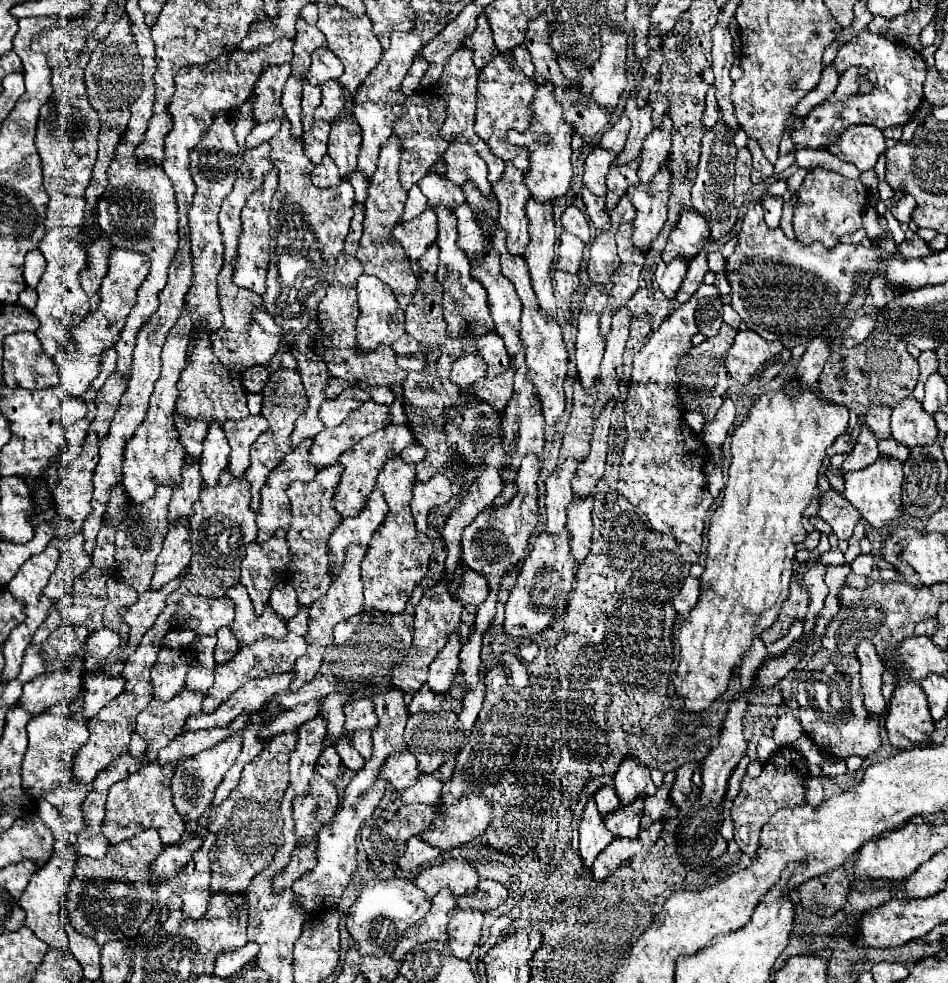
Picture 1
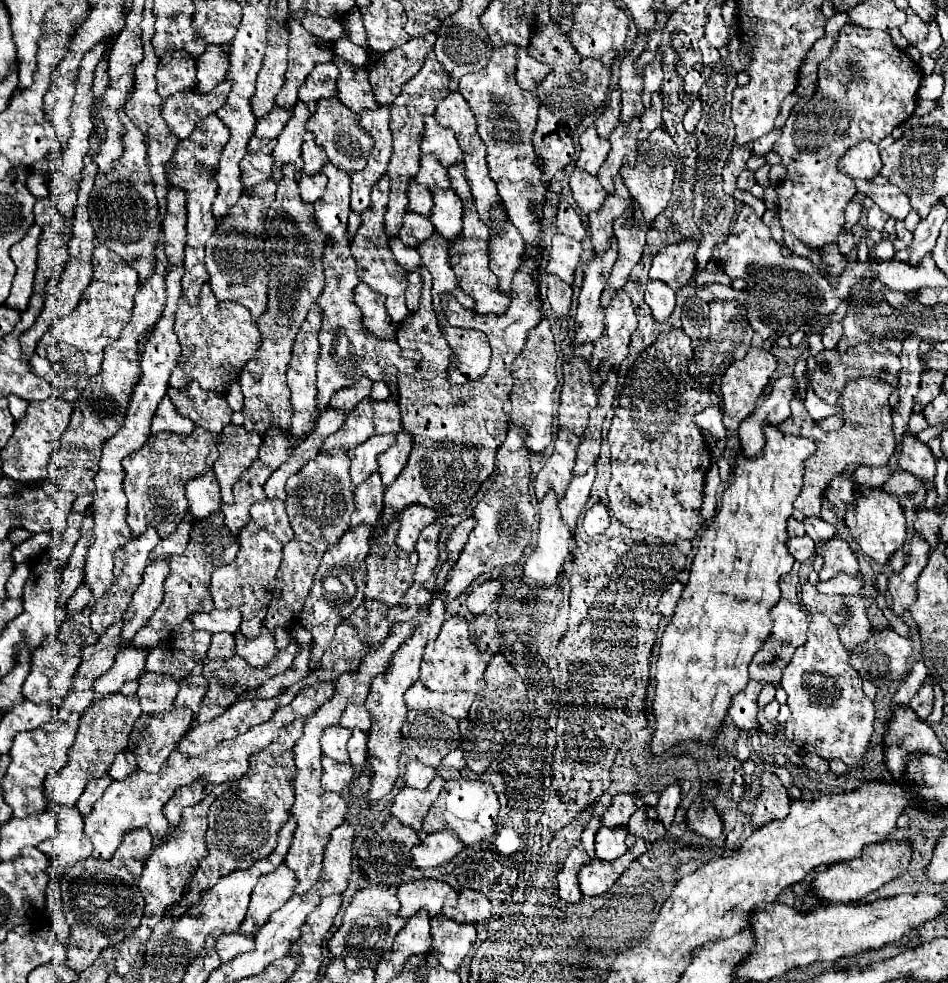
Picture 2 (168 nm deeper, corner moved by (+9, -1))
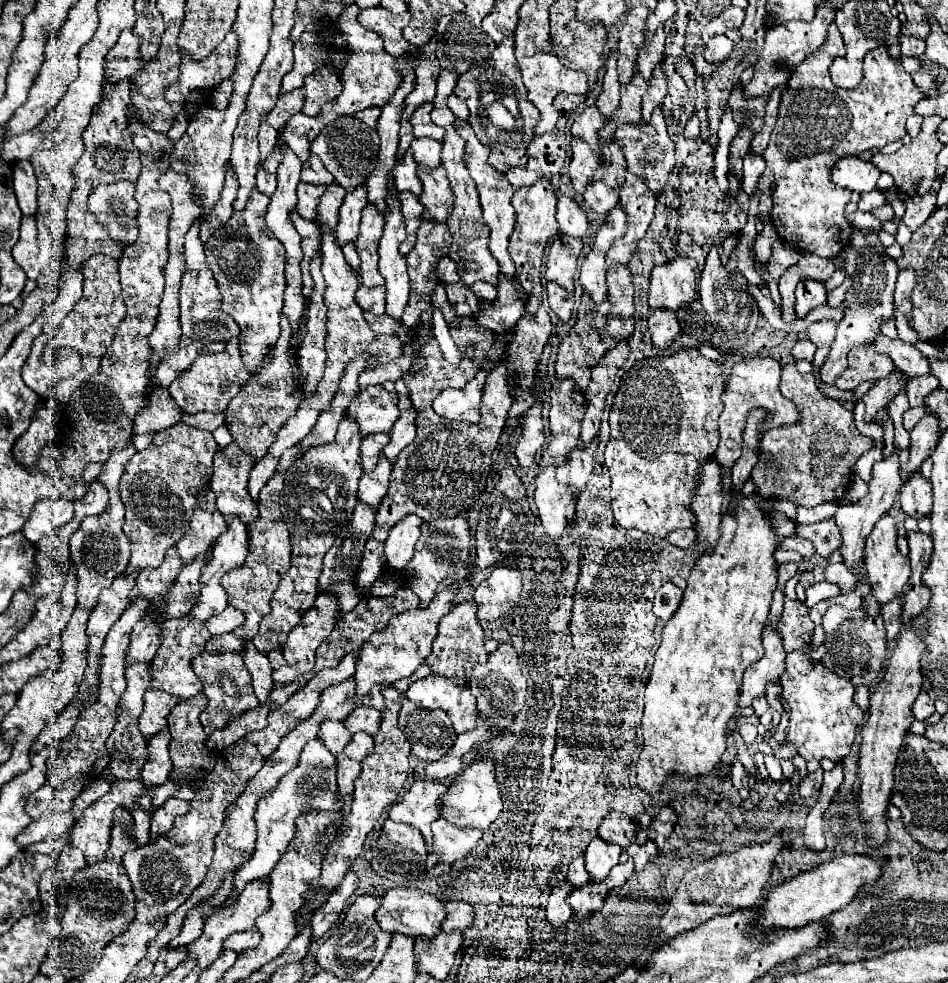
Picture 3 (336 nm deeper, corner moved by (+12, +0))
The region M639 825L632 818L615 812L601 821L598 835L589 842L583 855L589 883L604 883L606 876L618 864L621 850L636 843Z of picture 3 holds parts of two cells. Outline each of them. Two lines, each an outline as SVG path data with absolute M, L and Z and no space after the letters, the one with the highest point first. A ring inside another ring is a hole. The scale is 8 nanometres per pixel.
M611 812L601 821L598 835L606 844L616 844L622 849L628 849L630 844L636 843L639 825L624 814Z
M599 835L594 836L593 840L586 846L583 855L589 883L604 883L606 876L618 864L621 850L622 848L616 844L606 844L599 838Z

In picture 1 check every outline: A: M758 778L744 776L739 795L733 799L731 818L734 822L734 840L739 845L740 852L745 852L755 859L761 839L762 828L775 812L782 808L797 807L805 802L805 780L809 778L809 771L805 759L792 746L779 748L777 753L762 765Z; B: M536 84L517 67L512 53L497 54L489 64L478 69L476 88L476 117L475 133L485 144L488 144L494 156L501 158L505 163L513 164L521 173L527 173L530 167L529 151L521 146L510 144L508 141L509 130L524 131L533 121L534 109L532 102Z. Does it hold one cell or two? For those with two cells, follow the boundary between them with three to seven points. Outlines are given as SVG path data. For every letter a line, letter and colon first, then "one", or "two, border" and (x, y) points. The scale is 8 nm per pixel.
A: one
B: one

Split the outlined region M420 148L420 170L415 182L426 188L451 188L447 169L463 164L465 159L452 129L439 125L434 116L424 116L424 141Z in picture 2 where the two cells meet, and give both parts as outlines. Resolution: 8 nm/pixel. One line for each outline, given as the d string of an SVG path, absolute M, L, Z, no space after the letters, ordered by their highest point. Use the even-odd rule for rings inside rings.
M424 116L424 141L421 154L429 154L446 170L464 163L465 153L455 139L452 129L439 125L434 116Z
M429 154L421 156L420 170L416 174L415 182L426 188L451 188L446 168L441 166L434 156L429 156Z

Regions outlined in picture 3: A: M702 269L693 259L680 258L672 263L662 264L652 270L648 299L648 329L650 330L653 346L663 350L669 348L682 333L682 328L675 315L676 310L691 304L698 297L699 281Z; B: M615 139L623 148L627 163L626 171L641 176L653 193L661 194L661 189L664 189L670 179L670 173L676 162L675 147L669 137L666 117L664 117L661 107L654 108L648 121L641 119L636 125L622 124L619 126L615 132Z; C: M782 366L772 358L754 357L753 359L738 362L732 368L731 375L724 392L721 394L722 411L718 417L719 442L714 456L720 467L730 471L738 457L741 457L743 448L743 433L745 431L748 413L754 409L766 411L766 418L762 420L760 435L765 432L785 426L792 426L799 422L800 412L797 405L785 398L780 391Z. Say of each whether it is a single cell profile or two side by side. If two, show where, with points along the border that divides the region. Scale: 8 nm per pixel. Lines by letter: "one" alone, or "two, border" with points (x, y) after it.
A: two, border (649, 308), (661, 307), (674, 313)
B: one
C: one

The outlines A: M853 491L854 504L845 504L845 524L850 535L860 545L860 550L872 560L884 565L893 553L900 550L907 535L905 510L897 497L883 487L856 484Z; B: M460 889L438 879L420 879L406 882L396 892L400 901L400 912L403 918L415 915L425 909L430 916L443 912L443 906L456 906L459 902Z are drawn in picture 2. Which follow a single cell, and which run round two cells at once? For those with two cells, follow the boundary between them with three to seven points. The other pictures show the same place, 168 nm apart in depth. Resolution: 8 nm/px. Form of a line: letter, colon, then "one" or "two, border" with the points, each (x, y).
A: one
B: one

